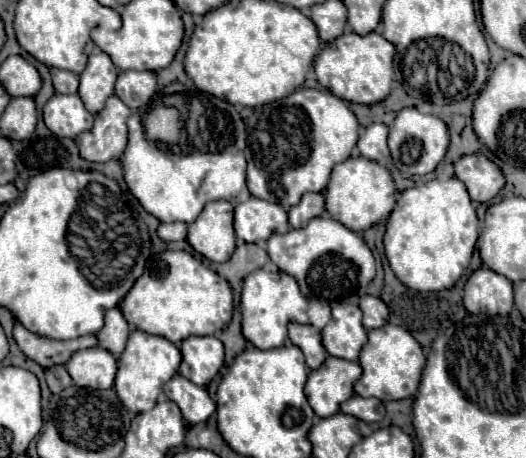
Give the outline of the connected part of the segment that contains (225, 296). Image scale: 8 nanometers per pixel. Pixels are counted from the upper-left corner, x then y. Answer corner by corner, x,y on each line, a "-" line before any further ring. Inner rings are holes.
164,251
152,261
148,261
142,277
134,283
134,289
122,299
120,305
126,321
140,331
166,337
174,345
180,345
190,335
214,335
218,329
224,329
232,319
232,289
226,279
206,267
200,259
192,257
186,251

